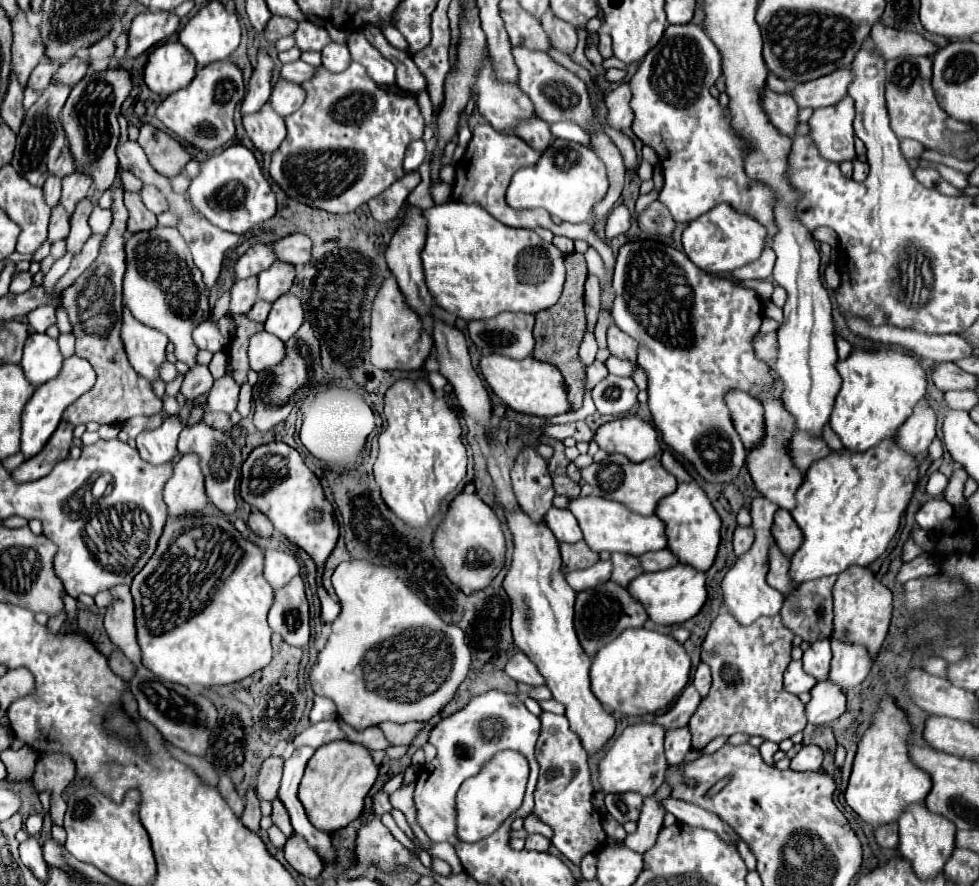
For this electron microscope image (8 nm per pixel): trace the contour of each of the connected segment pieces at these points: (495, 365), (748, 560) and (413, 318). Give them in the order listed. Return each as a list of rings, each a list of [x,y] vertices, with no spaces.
[[[486,354],[480,358],[480,370],[486,382],[490,384],[490,388],[494,390],[494,394],[516,412],[552,418],[556,414],[570,412],[572,408],[566,398],[568,392],[566,392],[566,384],[560,370],[548,362],[540,362],[536,358],[512,360],[500,354]]]
[[[762,496],[752,500],[750,512],[752,512],[752,528],[754,528],[756,540],[754,540],[752,548],[736,560],[736,564],[728,570],[728,574],[722,580],[724,604],[738,618],[738,622],[742,622],[744,626],[754,622],[754,620],[758,620],[760,616],[774,616],[774,614],[778,614],[782,604],[784,604],[784,596],[766,582],[768,550],[770,550],[770,544],[774,544],[770,528],[772,528],[772,518],[774,518],[776,510],[778,510],[778,506],[774,506],[770,500],[766,500]]]
[[[394,276],[386,278],[382,288],[378,290],[378,298],[374,298],[370,340],[370,360],[376,368],[382,370],[420,370],[434,346],[434,340],[426,332],[422,318],[414,314],[414,310],[406,304],[406,298],[400,292]]]

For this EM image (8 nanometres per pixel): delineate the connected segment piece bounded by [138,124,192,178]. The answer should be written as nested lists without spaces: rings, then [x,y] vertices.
[[[144,124],[140,128],[138,144],[144,148],[150,166],[166,178],[182,174],[186,164],[192,160],[192,154],[178,140],[154,128],[152,124]]]

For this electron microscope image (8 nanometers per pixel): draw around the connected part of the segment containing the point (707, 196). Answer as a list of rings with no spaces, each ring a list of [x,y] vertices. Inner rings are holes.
[[[688,22],[678,26],[668,26],[662,40],[648,50],[644,56],[638,72],[632,76],[632,110],[634,110],[634,124],[632,132],[660,158],[662,174],[664,174],[664,188],[658,200],[670,210],[676,222],[692,222],[694,218],[702,216],[710,208],[720,202],[728,202],[732,208],[754,216],[768,228],[768,244],[776,232],[772,200],[774,194],[768,188],[762,188],[754,180],[746,178],[744,172],[744,142],[734,134],[730,126],[730,114],[726,108],[718,104],[716,98],[710,96],[710,86],[722,74],[722,58],[716,44],[704,32],[702,26]]]

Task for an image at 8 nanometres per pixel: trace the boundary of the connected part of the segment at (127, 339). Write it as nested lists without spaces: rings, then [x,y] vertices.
[[[126,306],[122,312],[120,338],[124,342],[126,356],[132,368],[138,370],[138,374],[142,374],[144,378],[150,378],[150,382],[154,382],[158,378],[158,366],[166,360],[164,352],[168,338],[162,332],[138,322]]]

